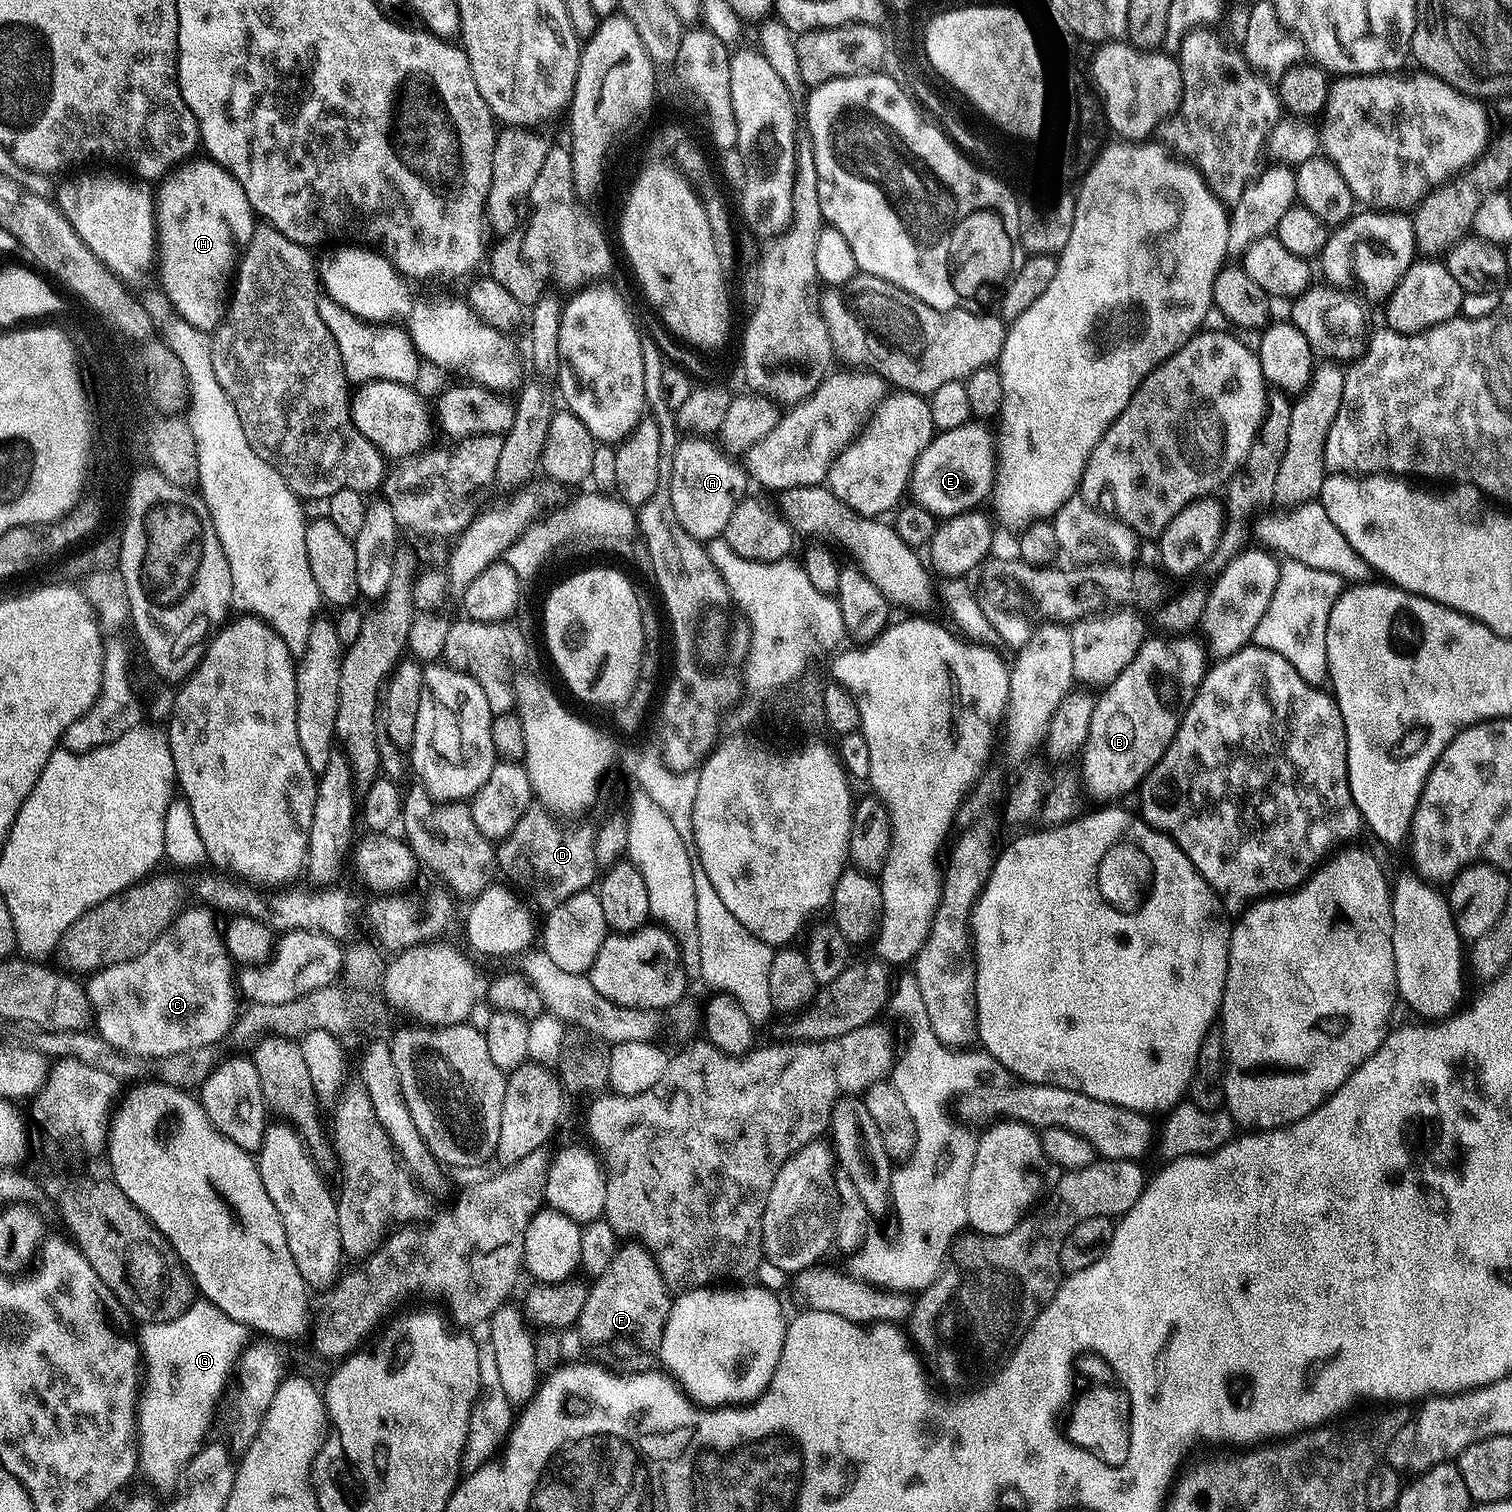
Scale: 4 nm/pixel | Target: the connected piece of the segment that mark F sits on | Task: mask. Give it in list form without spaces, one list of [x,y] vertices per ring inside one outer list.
[[[624,1242],[617,1247],[614,1262],[606,1270],[606,1274],[595,1277],[591,1281],[586,1298],[586,1306],[582,1306],[582,1314],[578,1321],[580,1334],[589,1349],[592,1348],[613,1369],[624,1372],[646,1372],[657,1363],[662,1346],[662,1334],[666,1330],[666,1318],[672,1309],[674,1296],[667,1282],[660,1273],[655,1257],[639,1242]]]

